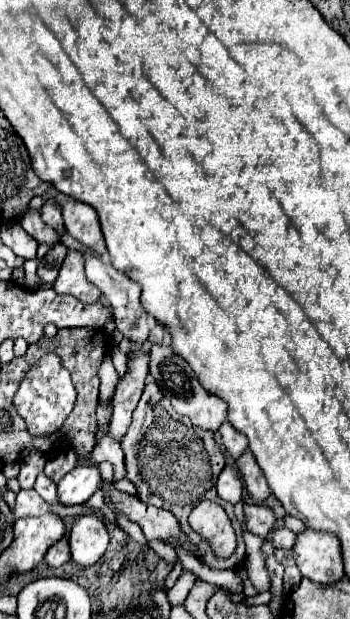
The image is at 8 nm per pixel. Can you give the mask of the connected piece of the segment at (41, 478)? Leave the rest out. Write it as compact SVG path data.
M44 472L38 474L36 484L34 484L34 490L36 490L46 502L50 502L50 504L56 502L56 484L54 484Z

